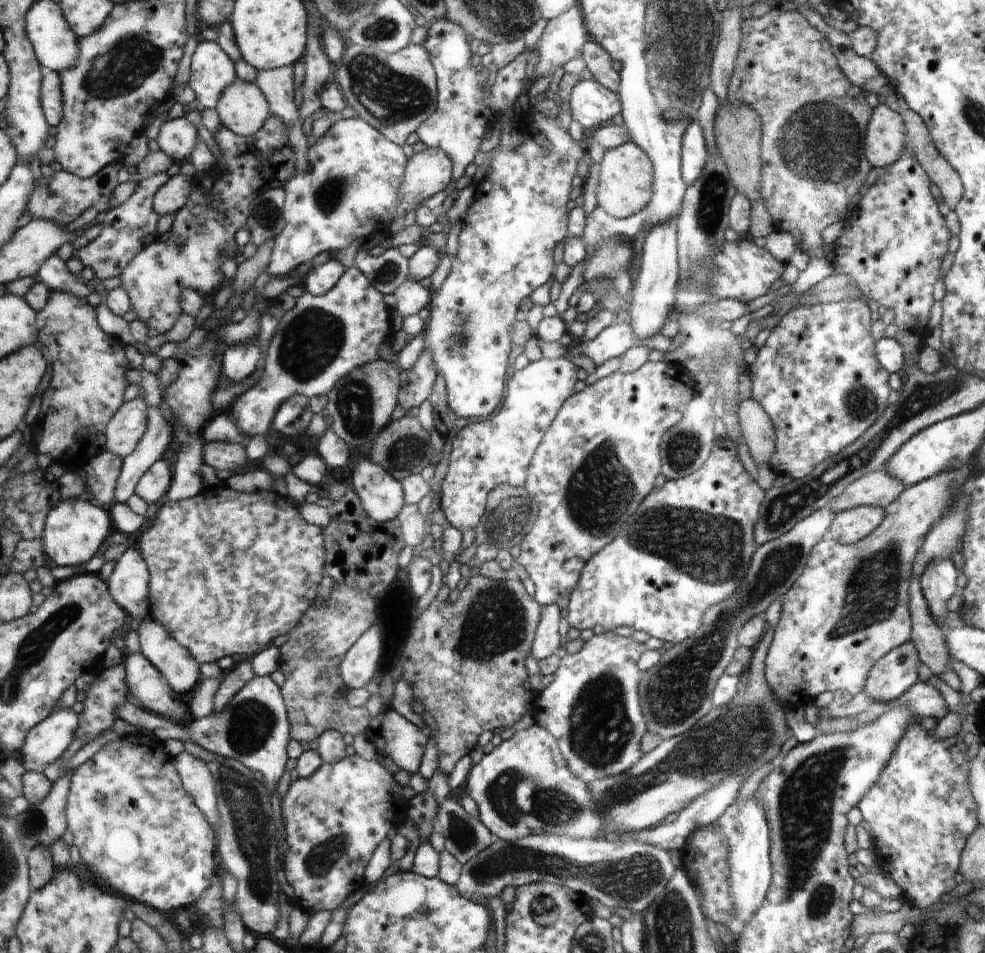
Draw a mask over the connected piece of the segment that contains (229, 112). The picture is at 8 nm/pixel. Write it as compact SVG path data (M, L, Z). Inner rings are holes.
M237 77L222 91L215 108L221 125L240 136L250 136L260 131L272 115L265 93L255 81Z

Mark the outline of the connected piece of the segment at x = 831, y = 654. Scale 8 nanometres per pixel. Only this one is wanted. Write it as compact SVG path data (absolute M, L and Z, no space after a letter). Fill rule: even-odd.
M957 469L950 473L940 473L932 478L920 481L915 485L907 486L898 498L890 503L885 509L885 515L882 522L875 528L866 538L859 540L857 543L843 545L837 540L830 537L824 538L818 542L810 551L807 558L806 566L803 568L802 574L794 581L790 590L783 594L781 600L781 617L780 622L776 625L773 639L765 658L765 679L768 684L774 689L779 701L782 704L790 704L790 706L807 706L812 705L814 699L821 692L830 690L846 690L851 695L857 695L865 688L865 682L869 675L870 669L880 660L885 654L900 646L911 638L911 612L909 611L909 578L915 570L912 566L912 561L918 550L922 546L925 536L930 532L934 523L941 519L942 509L947 505L948 499L953 499L953 489L948 489L947 486L953 483L954 479L966 482L968 473L966 469Z

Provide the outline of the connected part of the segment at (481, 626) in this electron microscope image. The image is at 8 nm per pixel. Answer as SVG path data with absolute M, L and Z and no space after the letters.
M475 573L469 578L469 584L460 593L455 604L451 606L450 600L448 600L447 604L442 604L442 602L434 600L428 607L428 610L420 614L420 618L418 618L416 624L414 624L414 632L410 632L411 635L408 644L404 642L405 647L404 650L402 650L399 660L402 661L401 678L409 682L409 685L412 687L414 700L418 700L418 702L424 704L426 713L430 713L437 724L437 730L432 733L432 737L434 737L437 742L439 754L439 768L437 771L442 771L448 776L450 772L452 772L452 768L456 766L456 762L458 762L462 756L466 756L466 754L476 746L476 740L478 740L478 736L480 736L482 732L494 733L494 730L498 730L498 726L512 726L524 712L532 710L530 704L532 704L532 700L534 700L534 694L532 694L532 690L528 692L528 690L524 688L524 682L526 682L526 678L528 678L526 668L524 668L524 660L526 660L526 656L530 654L530 644L533 644L536 630L542 620L542 614L540 603L536 602L532 596L526 594L524 586L518 582L518 578L513 574L511 574L508 579L494 580Z

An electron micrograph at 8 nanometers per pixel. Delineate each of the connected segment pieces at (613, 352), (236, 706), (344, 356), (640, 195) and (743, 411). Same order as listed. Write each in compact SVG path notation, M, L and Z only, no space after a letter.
M615 321L591 341L574 341L571 345L565 359L572 361L574 356L582 354L588 356L596 366L601 366L614 357L622 357L630 347L644 346L645 343L640 342L631 324Z
M255 676L246 683L240 692L220 712L212 712L208 716L194 719L188 727L142 710L129 701L123 703L116 711L118 719L124 719L130 725L147 728L161 741L168 738L191 740L215 755L222 755L233 762L241 762L248 770L260 772L261 782L270 793L280 790L280 780L286 771L288 762L288 746L292 725L286 718L286 706L280 694L280 688L269 676Z
M353 266L346 267L344 274L328 292L314 295L306 291L298 297L294 306L282 315L273 338L269 340L261 362L263 371L260 380L230 406L228 414L235 418L237 427L249 438L258 434L264 436L266 430L273 426L273 420L282 404L286 404L293 396L328 394L343 377L378 359L380 348L386 343L390 344L390 340L394 338L390 314L386 310L386 304L382 302L382 295L364 273Z
M630 141L608 149L601 160L597 204L609 215L625 219L640 212L653 195L653 164L649 156L636 143Z
M750 398L736 407L741 435L745 438L756 465L765 463L775 451L775 428L758 402Z

